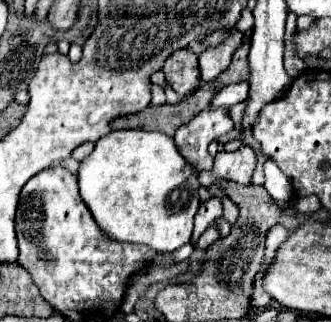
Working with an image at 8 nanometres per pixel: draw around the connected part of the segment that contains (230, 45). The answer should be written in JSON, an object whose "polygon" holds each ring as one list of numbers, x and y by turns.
{"polygon":[[235,32,221,46,201,52,201,64,199,64,199,68,201,68,201,82,213,82,217,76,221,76,229,68,235,50,241,44,241,38,243,38,243,34]]}

